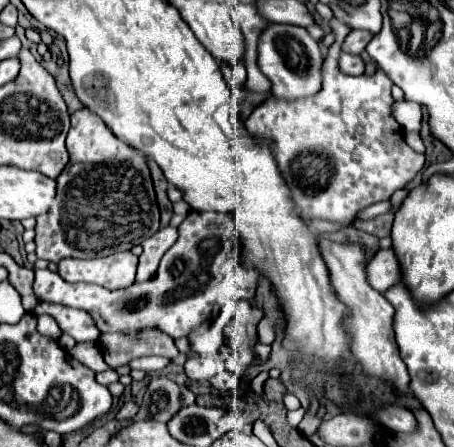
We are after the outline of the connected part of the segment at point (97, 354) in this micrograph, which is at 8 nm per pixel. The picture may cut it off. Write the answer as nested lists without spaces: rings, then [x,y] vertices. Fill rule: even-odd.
[[[86,341],[86,343],[76,343],[76,347],[70,351],[70,355],[80,361],[82,365],[90,367],[94,373],[100,373],[104,369],[108,369],[108,365],[102,359],[102,351],[98,347],[98,343]]]

